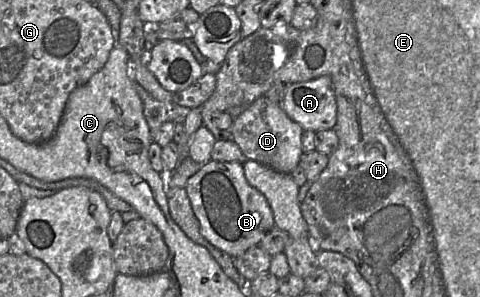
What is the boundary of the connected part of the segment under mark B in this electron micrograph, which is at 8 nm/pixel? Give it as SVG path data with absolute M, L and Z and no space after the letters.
M209 160L186 182L186 193L193 212L200 223L200 233L217 249L236 257L249 248L259 245L265 235L275 226L271 207L266 197L252 187L245 178L243 164L237 161Z

